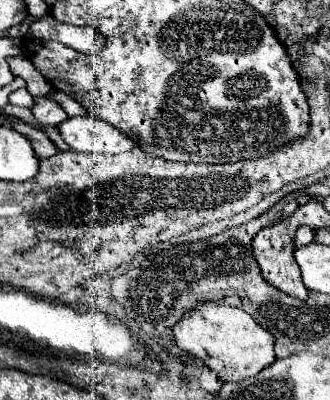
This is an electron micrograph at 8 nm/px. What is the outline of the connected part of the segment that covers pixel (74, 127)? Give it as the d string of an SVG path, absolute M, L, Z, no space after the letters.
M93 116L69 118L57 128L63 140L71 146L71 150L77 150L77 152L121 154L135 146L135 142L129 136L125 136L121 130Z

